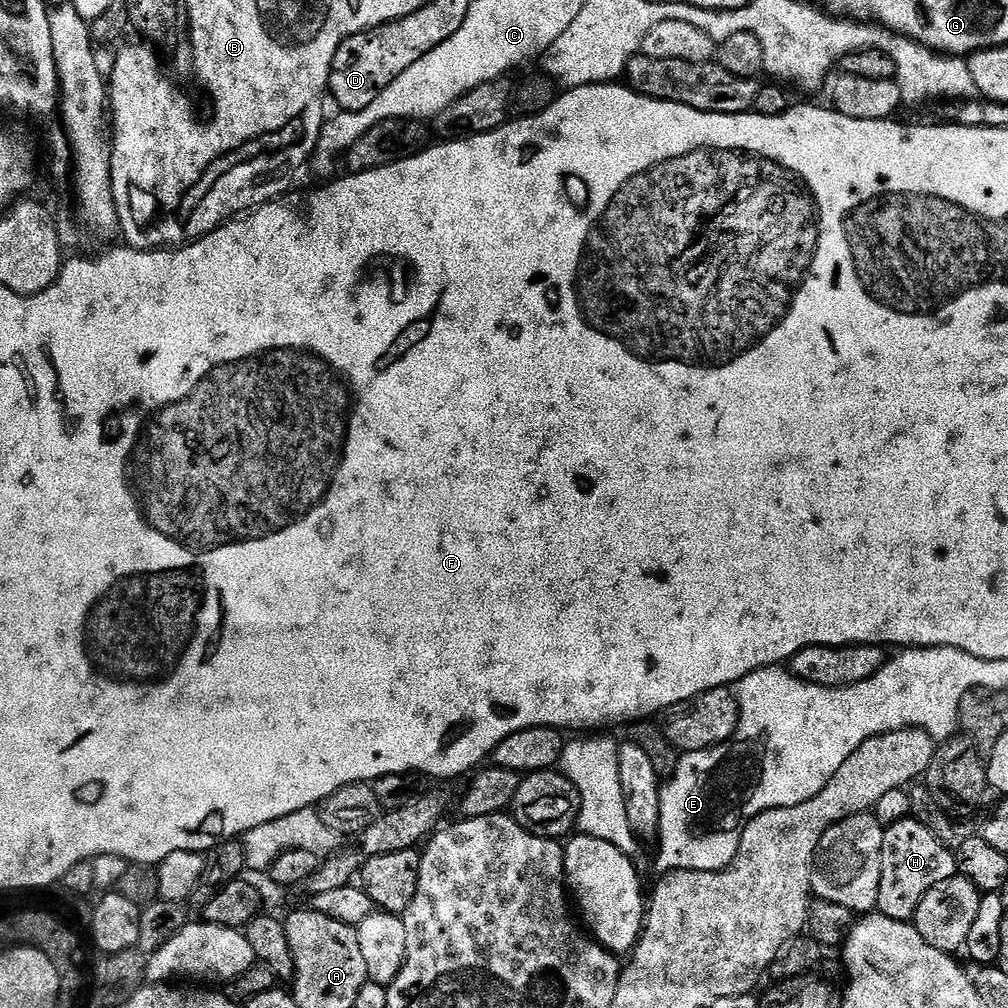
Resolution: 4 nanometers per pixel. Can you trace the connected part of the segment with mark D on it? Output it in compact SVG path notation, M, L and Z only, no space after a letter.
M421 10L403 16L397 20L386 22L377 28L369 28L367 32L359 32L353 36L347 36L338 46L338 50L332 59L330 74L328 75L327 95L337 105L337 109L346 112L366 110L374 98L402 70L407 70L422 58L422 54L430 54L434 46L442 46L446 38L450 38L462 26L464 12L432 12L433 10Z

